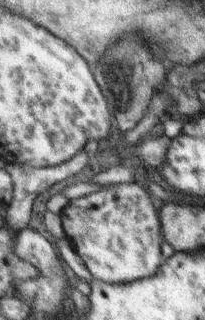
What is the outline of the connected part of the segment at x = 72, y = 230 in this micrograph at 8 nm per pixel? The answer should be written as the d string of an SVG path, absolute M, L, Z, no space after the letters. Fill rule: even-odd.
M138 181L111 184L68 201L61 213L66 238L83 259L92 280L126 284L155 277L165 263L161 202Z

